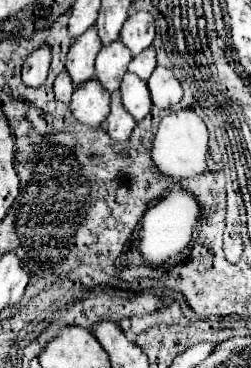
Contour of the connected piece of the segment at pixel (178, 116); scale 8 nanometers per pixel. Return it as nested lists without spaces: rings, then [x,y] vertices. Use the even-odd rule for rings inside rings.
[[[190,108],[174,110],[162,118],[152,144],[152,162],[162,176],[172,178],[176,182],[196,178],[208,170],[206,154],[208,154],[208,128],[202,122],[202,118],[194,114],[194,110]]]

